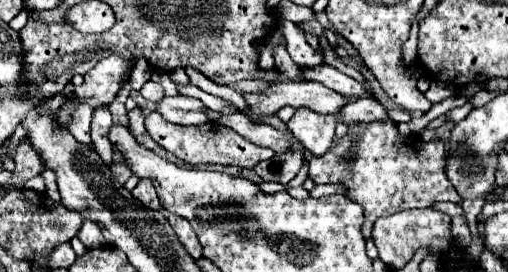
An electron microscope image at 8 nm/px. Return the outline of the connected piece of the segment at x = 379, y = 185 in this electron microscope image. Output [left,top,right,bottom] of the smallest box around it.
[304,121,460,221]

